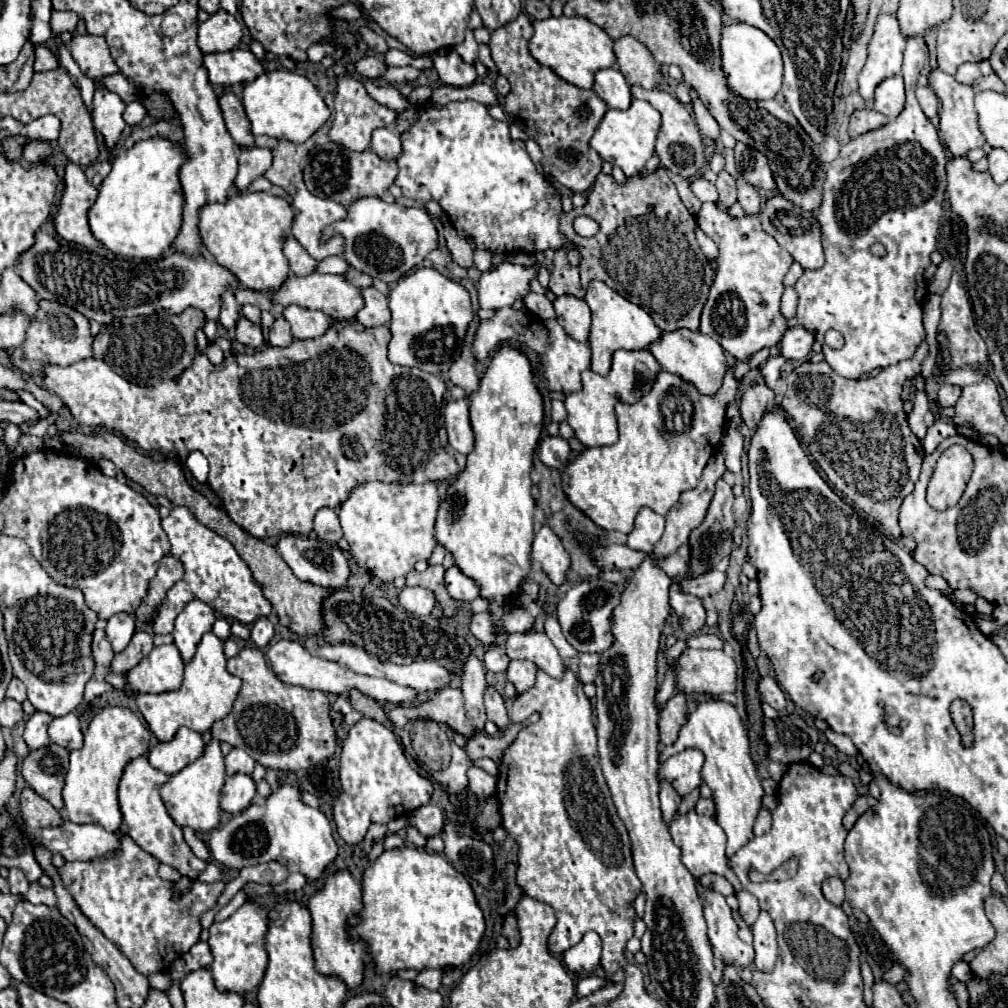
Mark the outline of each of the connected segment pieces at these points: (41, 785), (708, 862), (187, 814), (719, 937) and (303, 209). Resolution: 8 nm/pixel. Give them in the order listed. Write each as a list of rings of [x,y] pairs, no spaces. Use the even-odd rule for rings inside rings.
[[[48,745],[30,751],[22,763],[22,777],[42,799],[56,809],[64,807],[62,787],[68,771],[68,751],[60,745]]]
[[[694,809],[688,811],[686,815],[678,815],[672,823],[670,823],[670,835],[674,839],[676,845],[682,847],[682,863],[686,865],[686,869],[698,879],[706,873],[716,873],[716,875],[724,875],[732,887],[736,891],[742,889],[738,877],[734,875],[734,871],[728,865],[726,859],[726,835],[724,829],[716,823],[714,817],[706,817],[706,815],[698,815]]]
[[[212,739],[204,755],[198,757],[194,763],[184,767],[180,773],[172,775],[166,785],[160,787],[160,797],[166,805],[168,815],[178,827],[192,827],[196,833],[210,833],[216,827],[220,827],[220,791],[226,781],[226,769],[224,769],[224,755],[220,753],[220,743]]]
[[[698,883],[696,887],[698,887],[698,893],[702,893],[704,917],[708,923],[708,939],[712,943],[714,953],[720,957],[724,965],[734,965],[738,969],[752,965],[754,947],[740,941],[738,925],[724,897],[712,889],[700,887]]]
[[[298,183],[298,193],[292,199],[292,205],[296,207],[298,215],[292,225],[292,235],[298,239],[298,243],[318,261],[342,255],[344,253],[344,237],[332,235],[330,239],[322,239],[324,227],[330,223],[336,223],[340,219],[346,219],[348,211],[346,207],[330,201],[330,199],[318,199],[314,197],[304,183]]]

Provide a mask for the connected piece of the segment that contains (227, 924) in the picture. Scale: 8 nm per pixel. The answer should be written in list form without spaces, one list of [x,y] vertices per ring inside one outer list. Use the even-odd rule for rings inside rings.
[[[246,901],[226,921],[212,923],[208,945],[212,949],[214,963],[210,971],[220,991],[234,991],[244,995],[260,985],[268,965],[268,955],[264,951],[264,935],[268,933],[270,925],[272,925],[270,913],[256,901]]]

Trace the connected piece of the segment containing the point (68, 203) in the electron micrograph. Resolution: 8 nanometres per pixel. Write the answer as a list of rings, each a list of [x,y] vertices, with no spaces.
[[[70,163],[64,173],[64,193],[60,199],[60,209],[54,219],[56,231],[62,239],[84,245],[88,249],[102,247],[102,243],[92,235],[88,227],[88,207],[96,203],[98,189],[86,179],[82,167]]]

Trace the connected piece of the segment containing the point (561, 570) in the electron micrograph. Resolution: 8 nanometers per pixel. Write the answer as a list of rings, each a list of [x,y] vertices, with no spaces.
[[[542,525],[532,543],[532,559],[542,567],[548,579],[560,587],[566,583],[566,571],[570,569],[570,557],[564,551],[560,539],[548,525]]]

